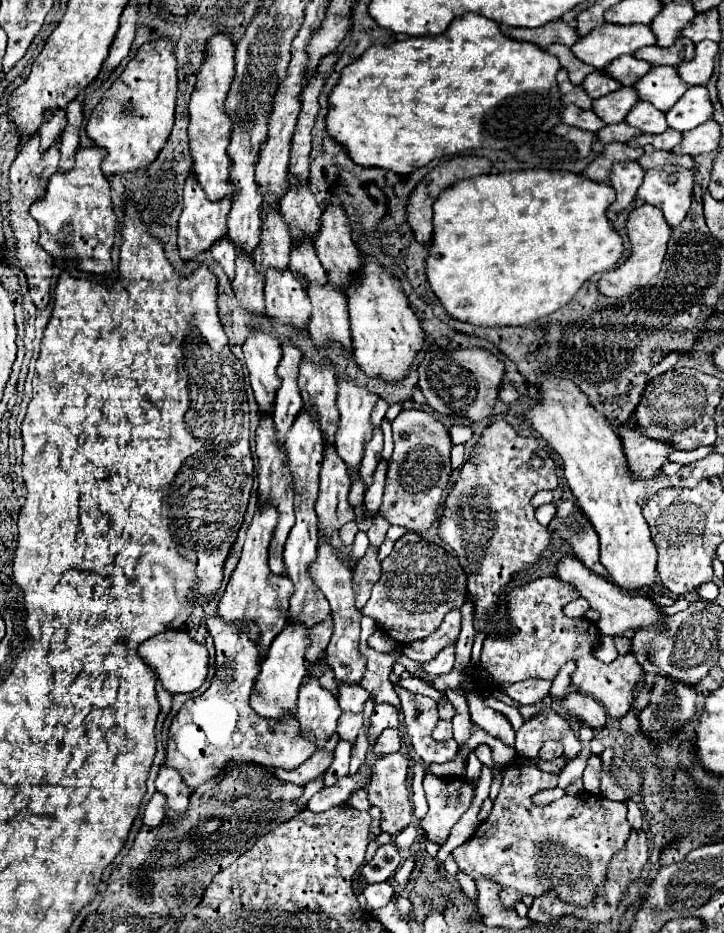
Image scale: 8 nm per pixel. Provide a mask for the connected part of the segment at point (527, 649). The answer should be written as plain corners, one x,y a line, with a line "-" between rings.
539,577
507,593
509,633
493,633
485,639
479,663
465,669
473,687
477,691
493,691
531,677
553,681
567,661
575,661
577,669
571,673
573,689
599,701
609,717
621,719
633,703
631,689
641,679
643,669
631,655
617,657
611,663
603,663
595,657
601,639
597,625
589,619
571,619
563,613
563,607
577,597
577,591
561,585
555,577

